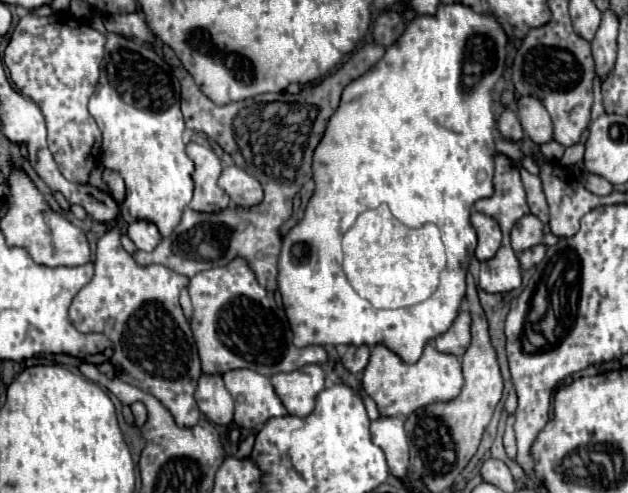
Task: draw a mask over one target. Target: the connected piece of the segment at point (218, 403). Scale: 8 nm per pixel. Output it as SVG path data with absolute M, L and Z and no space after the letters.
M201 374L195 400L199 410L215 424L229 426L233 422L233 398L225 390L219 374Z

